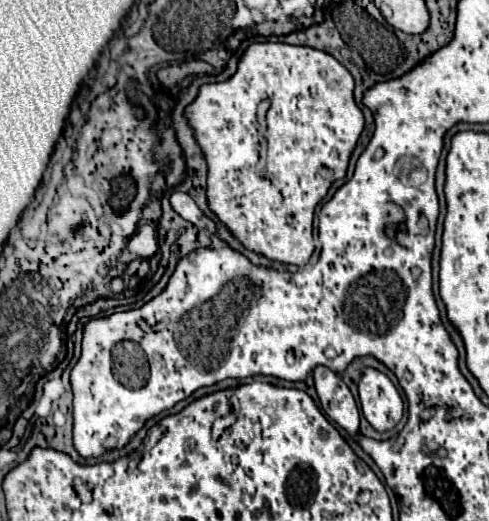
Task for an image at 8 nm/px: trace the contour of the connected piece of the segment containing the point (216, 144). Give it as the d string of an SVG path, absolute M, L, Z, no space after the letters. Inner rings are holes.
M265 42L253 44L245 50L239 62L239 70L233 78L229 78L227 82L201 86L197 100L187 106L185 114L191 128L195 130L195 138L203 148L209 166L209 208L219 216L223 224L229 226L229 230L245 244L245 248L283 264L307 264L315 248L311 234L315 208L327 196L331 184L347 174L349 158L363 132L365 118L361 108L355 104L353 88L355 80L351 78L349 70L327 52L313 50L309 46ZM263 100L269 100L263 134L267 142L267 178L261 178L257 172L261 150L257 106Z

